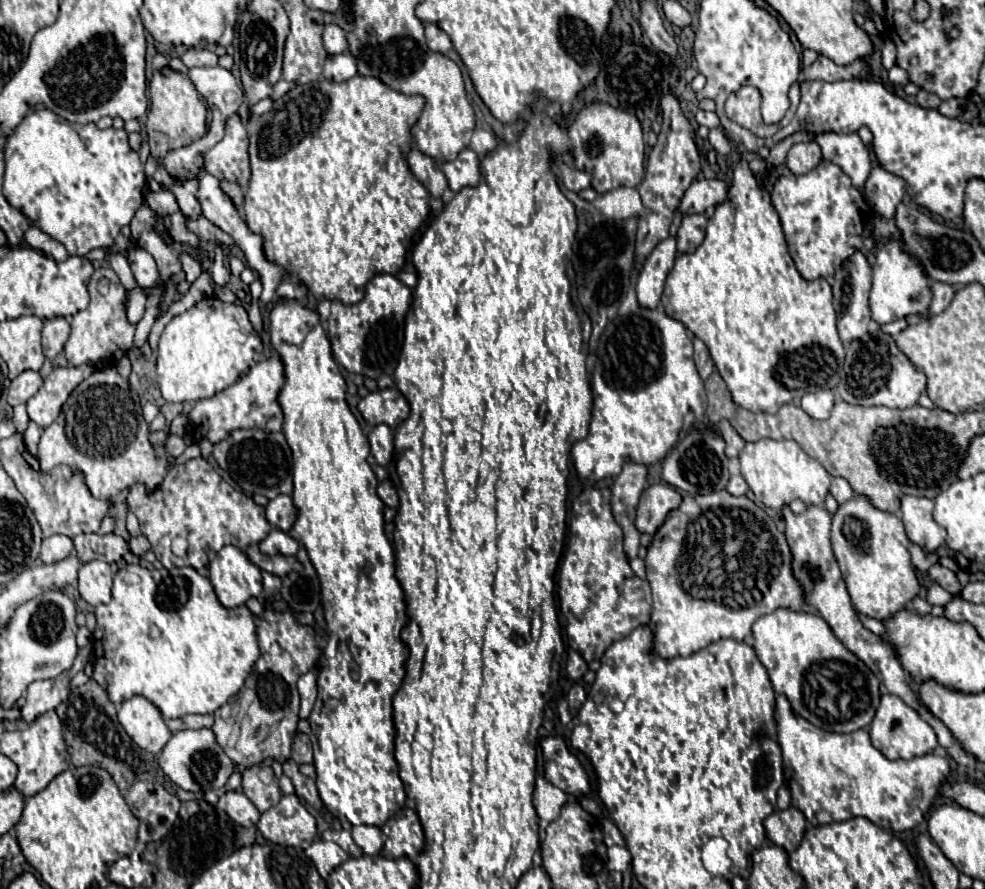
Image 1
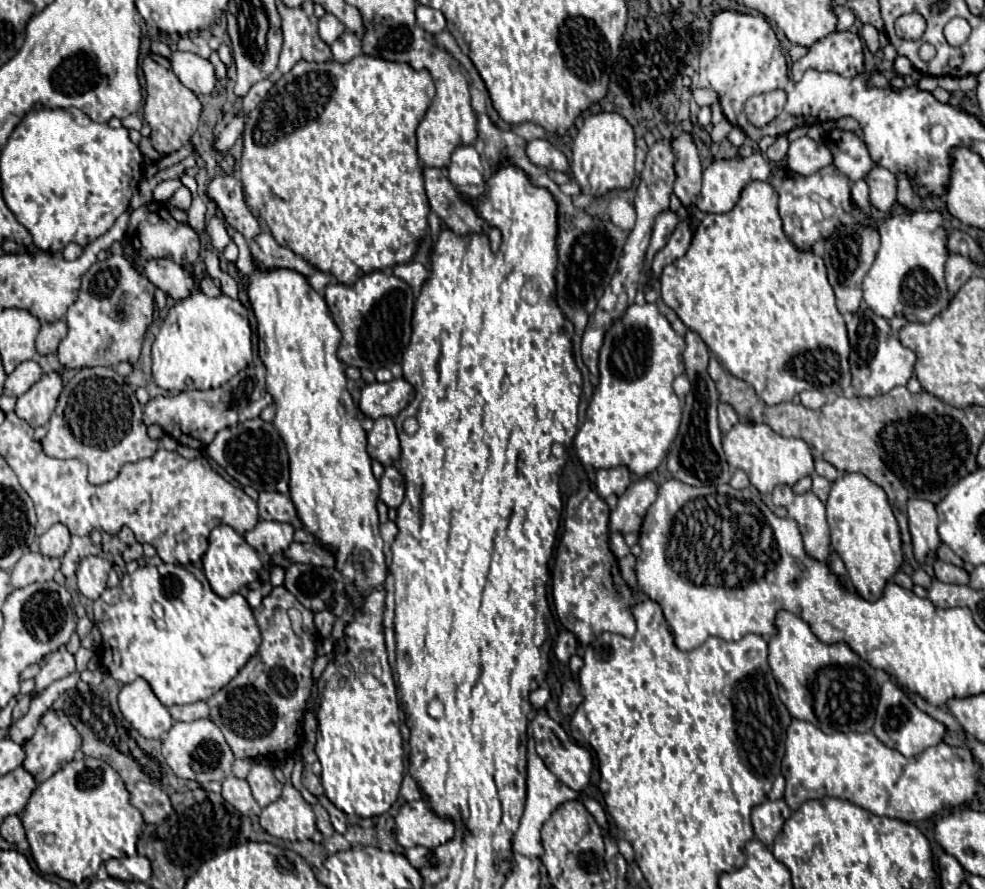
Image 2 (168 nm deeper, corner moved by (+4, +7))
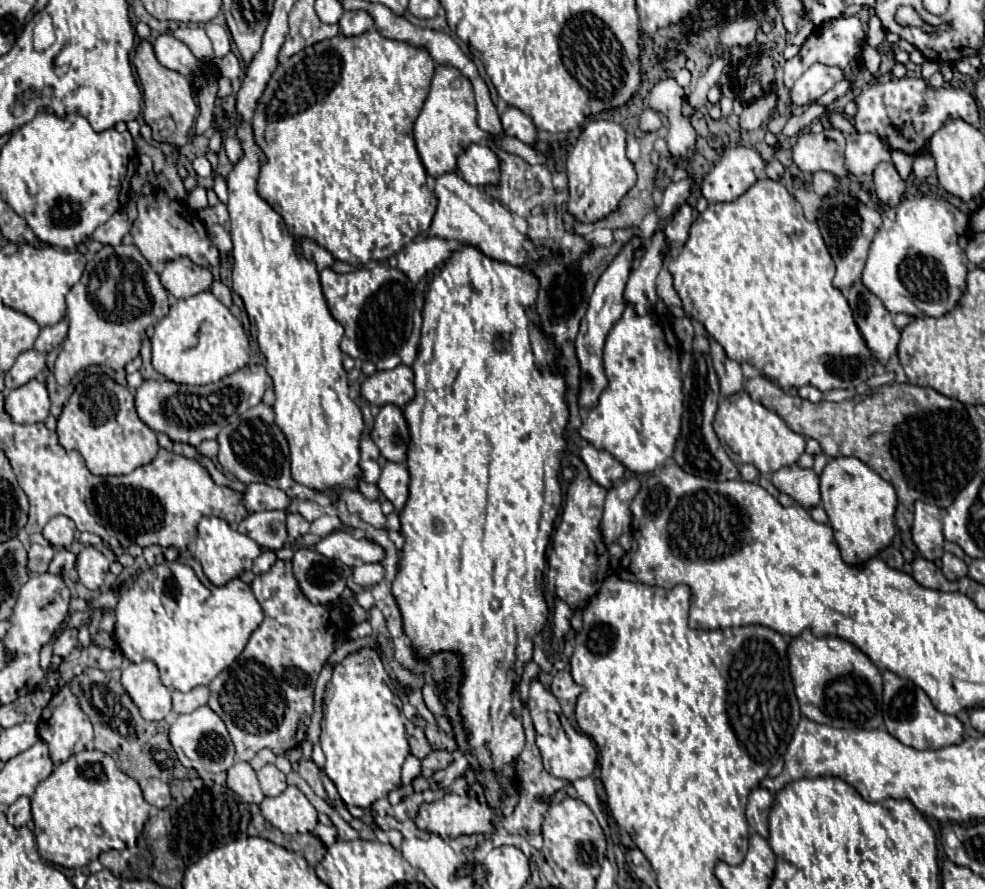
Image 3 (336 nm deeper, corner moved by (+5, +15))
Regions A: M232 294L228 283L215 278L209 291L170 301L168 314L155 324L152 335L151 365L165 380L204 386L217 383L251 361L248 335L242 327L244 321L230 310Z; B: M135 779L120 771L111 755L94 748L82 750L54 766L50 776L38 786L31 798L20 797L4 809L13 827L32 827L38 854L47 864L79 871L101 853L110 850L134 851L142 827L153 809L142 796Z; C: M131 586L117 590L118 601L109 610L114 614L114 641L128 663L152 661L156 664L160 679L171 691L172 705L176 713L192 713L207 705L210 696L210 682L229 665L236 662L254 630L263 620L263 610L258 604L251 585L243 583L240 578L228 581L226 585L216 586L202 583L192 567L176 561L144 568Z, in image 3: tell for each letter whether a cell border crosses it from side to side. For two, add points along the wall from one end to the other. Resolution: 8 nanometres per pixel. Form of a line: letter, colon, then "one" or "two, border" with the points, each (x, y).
A: two, border (209, 291), (219, 299), (229, 308)
B: two, border (30, 798), (30, 812), (31, 825)
C: two, border (208, 686), (200, 685), (186, 691), (176, 691)

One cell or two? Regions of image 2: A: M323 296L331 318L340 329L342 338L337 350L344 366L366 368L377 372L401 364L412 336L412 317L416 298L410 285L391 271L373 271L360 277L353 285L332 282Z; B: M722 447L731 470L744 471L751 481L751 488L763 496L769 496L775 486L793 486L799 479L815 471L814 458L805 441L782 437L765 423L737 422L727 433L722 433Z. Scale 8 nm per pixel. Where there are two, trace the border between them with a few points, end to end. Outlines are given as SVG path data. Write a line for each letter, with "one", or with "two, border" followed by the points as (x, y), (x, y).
A: one
B: one

